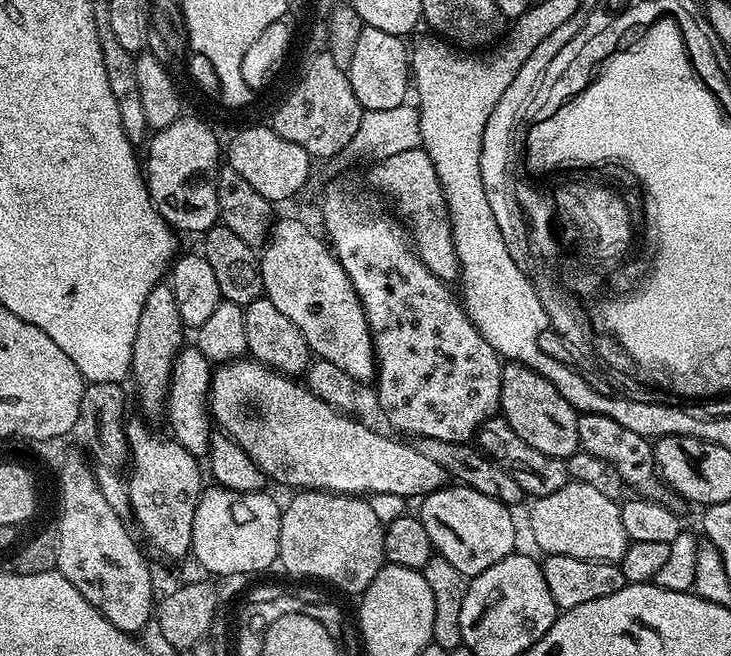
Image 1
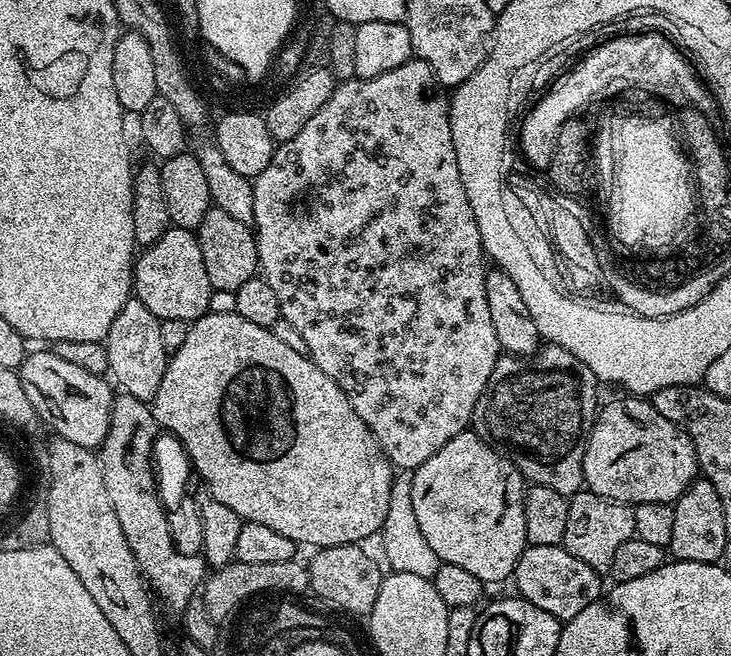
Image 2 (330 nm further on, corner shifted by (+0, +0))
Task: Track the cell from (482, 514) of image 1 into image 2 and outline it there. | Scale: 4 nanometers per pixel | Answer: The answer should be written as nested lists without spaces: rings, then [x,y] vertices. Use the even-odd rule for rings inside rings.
[[[475,431],[459,432],[450,438],[450,442],[446,442],[446,446],[442,446],[442,450],[438,450],[438,454],[426,458],[426,462],[411,473],[411,478],[410,498],[414,498],[418,527],[426,542],[430,542],[430,550],[438,554],[440,561],[470,570],[474,578],[488,586],[507,576],[509,579],[515,573],[518,558],[529,545],[522,492],[516,489],[522,484],[522,477],[519,472],[510,470],[505,457],[493,445],[480,439]]]

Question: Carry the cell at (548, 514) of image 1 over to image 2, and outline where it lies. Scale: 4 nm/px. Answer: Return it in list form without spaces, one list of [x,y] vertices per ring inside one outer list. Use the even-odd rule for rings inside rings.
[[[581,490],[569,499],[562,547],[574,554],[578,562],[586,562],[586,566],[594,571],[601,574],[611,573],[618,546],[622,546],[622,542],[634,535],[634,514],[629,505],[620,504],[617,500],[607,500],[587,490]]]

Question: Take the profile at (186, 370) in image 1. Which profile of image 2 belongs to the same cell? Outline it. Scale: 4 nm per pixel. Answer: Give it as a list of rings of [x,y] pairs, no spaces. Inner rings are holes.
[[[130,298],[126,306],[118,310],[118,318],[114,318],[106,337],[108,372],[117,385],[124,387],[121,389],[127,395],[151,402],[158,394],[170,355],[170,348],[164,345],[164,328],[162,321],[146,310],[141,300]]]

